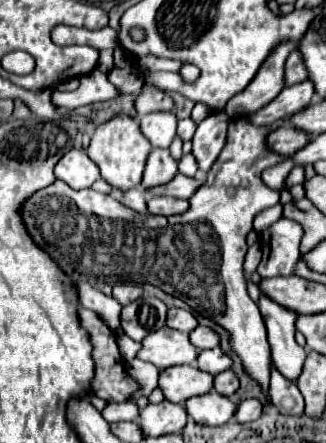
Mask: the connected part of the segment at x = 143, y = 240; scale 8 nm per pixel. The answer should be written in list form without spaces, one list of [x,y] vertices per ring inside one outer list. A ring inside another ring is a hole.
[[[232,118],[232,120],[230,120],[230,126],[228,126],[228,142],[226,142],[226,148],[222,150],[222,156],[218,156],[218,160],[212,164],[206,182],[194,192],[194,196],[190,196],[190,200],[188,200],[188,202],[190,202],[190,208],[188,208],[184,214],[176,214],[176,216],[138,214],[138,212],[126,208],[124,204],[120,204],[118,200],[114,200],[114,198],[110,198],[110,196],[106,196],[106,194],[98,194],[98,192],[94,192],[92,188],[88,188],[88,190],[72,190],[72,188],[70,188],[66,182],[62,182],[62,180],[56,180],[54,184],[46,186],[44,190],[38,190],[38,192],[32,194],[32,196],[22,204],[22,208],[20,208],[20,216],[22,216],[22,222],[24,222],[24,226],[26,226],[28,234],[30,234],[30,238],[32,238],[46,254],[50,254],[50,256],[54,258],[54,262],[58,264],[58,268],[60,268],[64,274],[72,276],[74,280],[80,278],[80,280],[102,280],[102,282],[108,282],[108,280],[112,278],[112,284],[116,284],[116,282],[152,284],[152,286],[164,288],[164,292],[168,292],[168,294],[172,294],[172,296],[184,300],[192,310],[198,310],[198,314],[202,314],[204,318],[210,318],[212,322],[216,322],[218,326],[222,326],[222,328],[230,334],[230,346],[232,346],[232,350],[238,354],[238,358],[242,360],[244,372],[262,388],[262,394],[264,394],[268,400],[270,400],[270,394],[268,394],[268,388],[270,388],[270,346],[268,346],[268,340],[266,340],[266,326],[264,326],[264,320],[262,320],[262,316],[260,316],[260,312],[258,312],[258,306],[254,304],[254,300],[252,300],[252,298],[248,296],[248,292],[246,292],[246,278],[244,278],[244,272],[242,272],[242,262],[244,262],[244,254],[246,254],[246,250],[248,250],[248,246],[246,246],[246,234],[252,230],[252,220],[254,220],[254,216],[256,216],[258,212],[262,212],[262,210],[266,210],[266,208],[278,204],[278,198],[280,198],[278,192],[270,190],[270,188],[260,180],[260,172],[262,172],[262,170],[266,170],[268,166],[272,166],[272,164],[276,164],[276,162],[282,160],[282,156],[278,156],[278,154],[274,154],[274,152],[268,152],[268,148],[264,146],[266,134],[268,134],[270,130],[274,130],[274,128],[276,128],[276,126],[258,128],[258,126],[250,126],[248,122],[244,122],[244,118]],[[54,222],[66,222],[66,226],[62,226],[62,228],[56,230],[56,228],[52,226]]]

